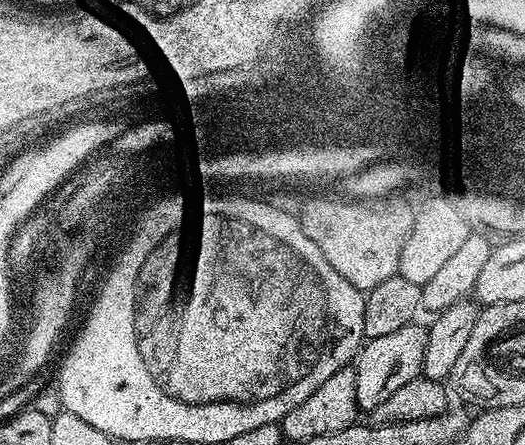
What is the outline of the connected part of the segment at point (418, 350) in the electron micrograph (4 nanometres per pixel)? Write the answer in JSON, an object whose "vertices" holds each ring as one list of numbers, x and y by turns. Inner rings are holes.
{"vertices":[[414,322,400,327,392,334,374,340,366,339,362,343,361,351,357,353,352,365,357,406,362,413,372,414,380,404,387,402,387,398,391,398,391,394,395,394,395,390,400,390,402,386,407,386,407,382,422,375,428,333,428,327,424,323,421,325,420,322]]}

